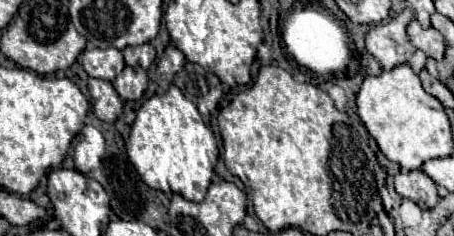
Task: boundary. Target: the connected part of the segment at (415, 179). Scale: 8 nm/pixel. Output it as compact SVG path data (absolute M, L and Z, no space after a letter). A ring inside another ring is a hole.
M402 169L394 177L394 185L402 197L412 199L422 209L432 209L438 203L436 183L422 169L414 169L414 171Z

